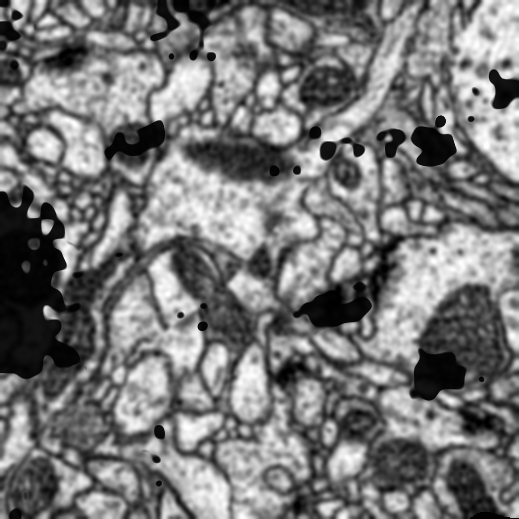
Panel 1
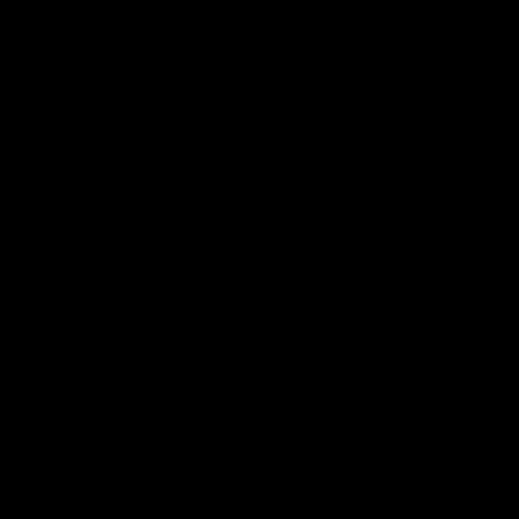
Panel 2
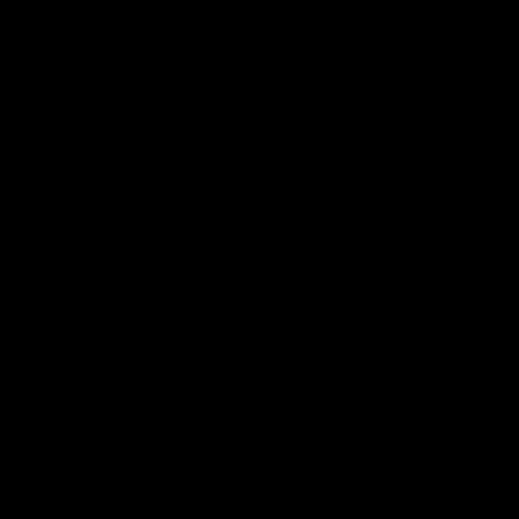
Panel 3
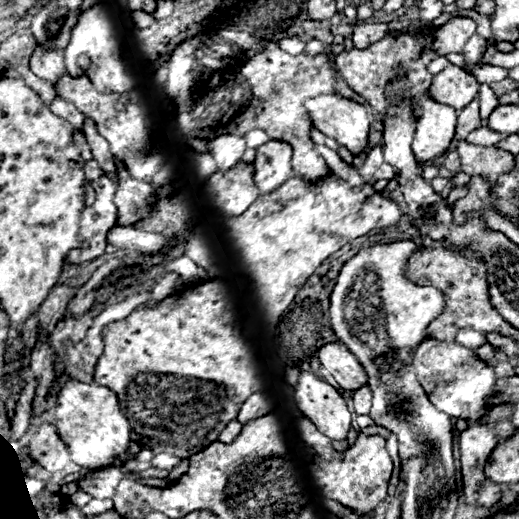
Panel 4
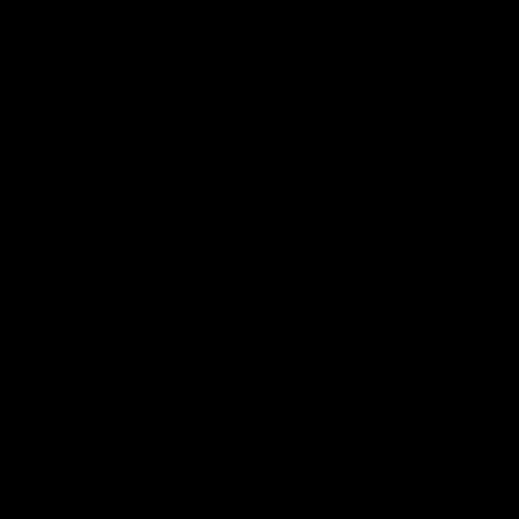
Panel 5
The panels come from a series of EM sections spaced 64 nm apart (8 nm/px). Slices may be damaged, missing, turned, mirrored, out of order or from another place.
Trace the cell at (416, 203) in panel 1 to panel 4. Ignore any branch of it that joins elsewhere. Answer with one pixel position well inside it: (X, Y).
(167, 283)

